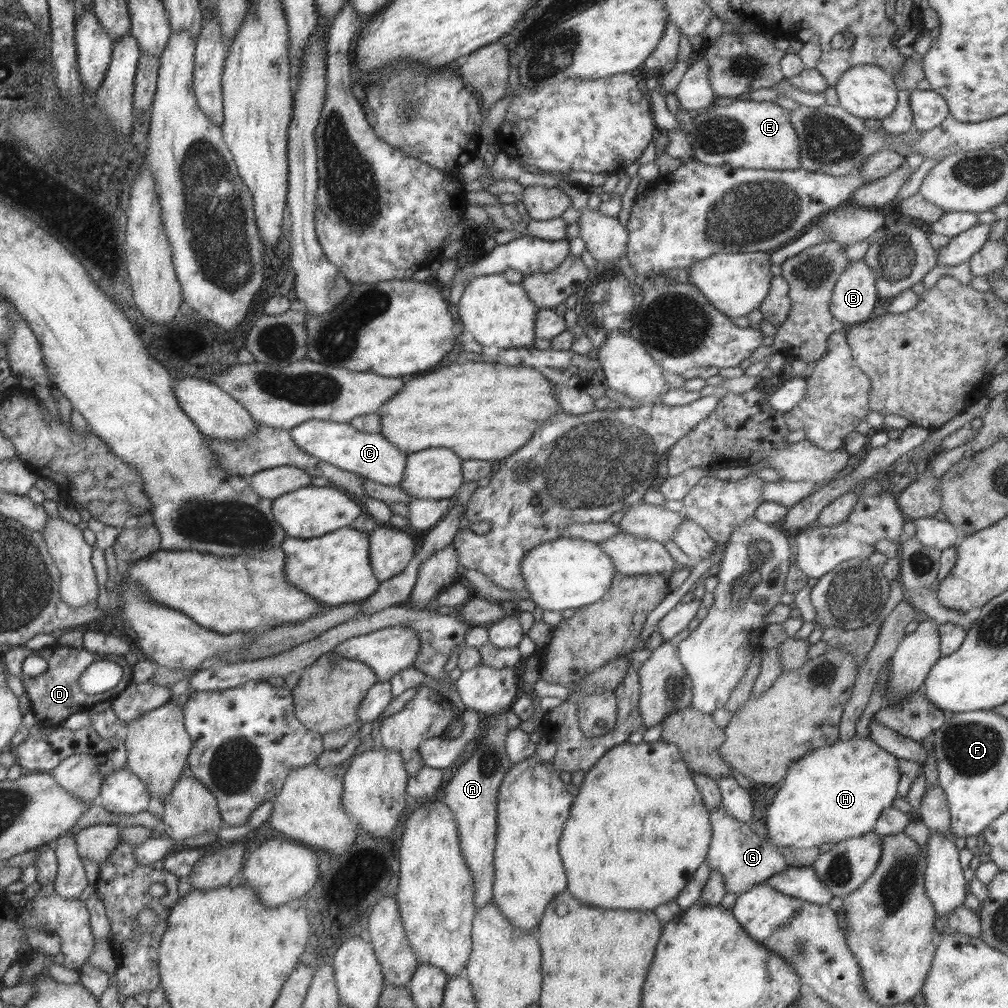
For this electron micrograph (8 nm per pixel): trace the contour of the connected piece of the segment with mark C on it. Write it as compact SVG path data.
M318 419L301 422L289 431L296 446L306 454L374 482L401 488L401 478L408 454L400 452L395 444L386 440L380 433L360 432L348 423Z

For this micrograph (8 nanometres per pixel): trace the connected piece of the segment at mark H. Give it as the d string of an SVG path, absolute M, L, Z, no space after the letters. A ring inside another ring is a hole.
M854 735L850 740L838 739L828 748L814 750L802 760L794 762L786 774L784 786L778 790L776 798L772 798L764 820L767 826L766 838L779 849L792 846L794 848L819 847L826 842L840 842L850 838L858 838L875 829L878 817L885 808L892 807L894 798L898 796L898 758L880 748L868 736L860 738Z

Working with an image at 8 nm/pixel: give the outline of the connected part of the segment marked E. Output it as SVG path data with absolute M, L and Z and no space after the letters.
M734 99L728 106L714 104L708 110L698 112L687 138L692 146L694 158L707 165L728 164L736 168L768 170L796 170L801 167L800 140L790 122L790 110L774 104L773 101L754 102L754 100Z

